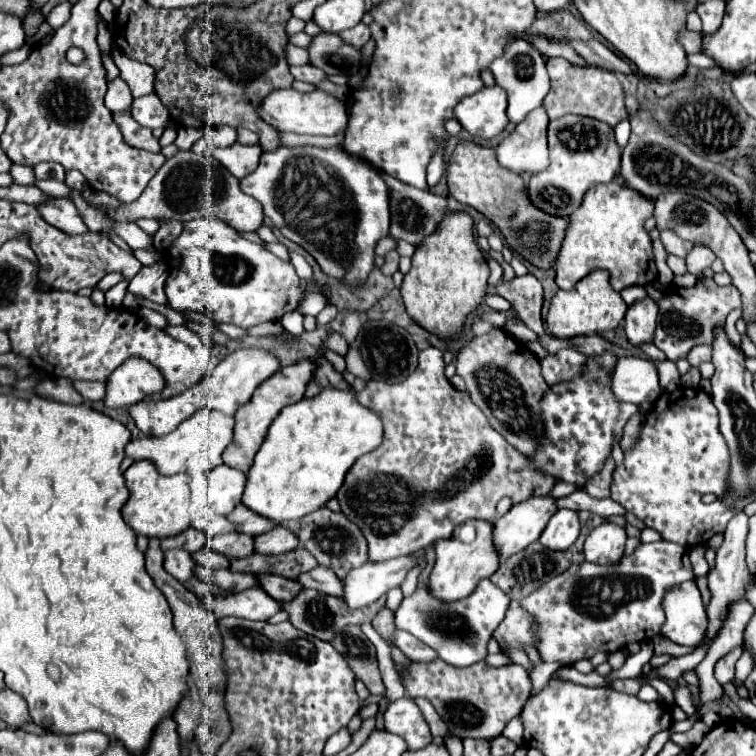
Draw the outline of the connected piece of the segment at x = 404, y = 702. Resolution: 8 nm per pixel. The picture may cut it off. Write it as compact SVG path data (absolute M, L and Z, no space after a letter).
M407 695L393 701L387 707L387 711L385 711L385 729L389 733L395 733L395 735L403 737L411 751L423 749L433 741L423 713L419 711L417 703Z

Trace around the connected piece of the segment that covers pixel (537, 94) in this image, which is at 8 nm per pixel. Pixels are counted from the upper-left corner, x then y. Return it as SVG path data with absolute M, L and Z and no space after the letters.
M523 39L515 41L515 45L509 45L507 53L503 57L495 59L489 69L493 71L497 85L501 85L507 91L507 97L509 97L507 117L511 123L523 121L531 109L535 109L543 103L543 99L549 91L549 75L545 69L543 55L535 47L531 47L531 43L527 43Z

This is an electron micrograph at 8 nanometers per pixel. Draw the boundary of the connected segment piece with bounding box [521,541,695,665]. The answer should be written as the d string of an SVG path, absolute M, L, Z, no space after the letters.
M671 541L641 543L631 557L623 557L617 565L599 567L581 563L567 569L559 577L541 585L521 603L539 621L539 647L543 661L561 661L573 665L595 653L613 653L627 643L655 637L663 623L663 599L669 587L693 579L689 551Z

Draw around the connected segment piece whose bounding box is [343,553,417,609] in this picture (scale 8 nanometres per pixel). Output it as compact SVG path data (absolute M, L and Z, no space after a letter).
M413 553L389 561L369 561L367 565L353 569L343 579L343 599L347 601L347 605L351 605L351 609L367 607L381 595L387 595L387 591L391 591L393 587L399 587L413 567L417 567Z

